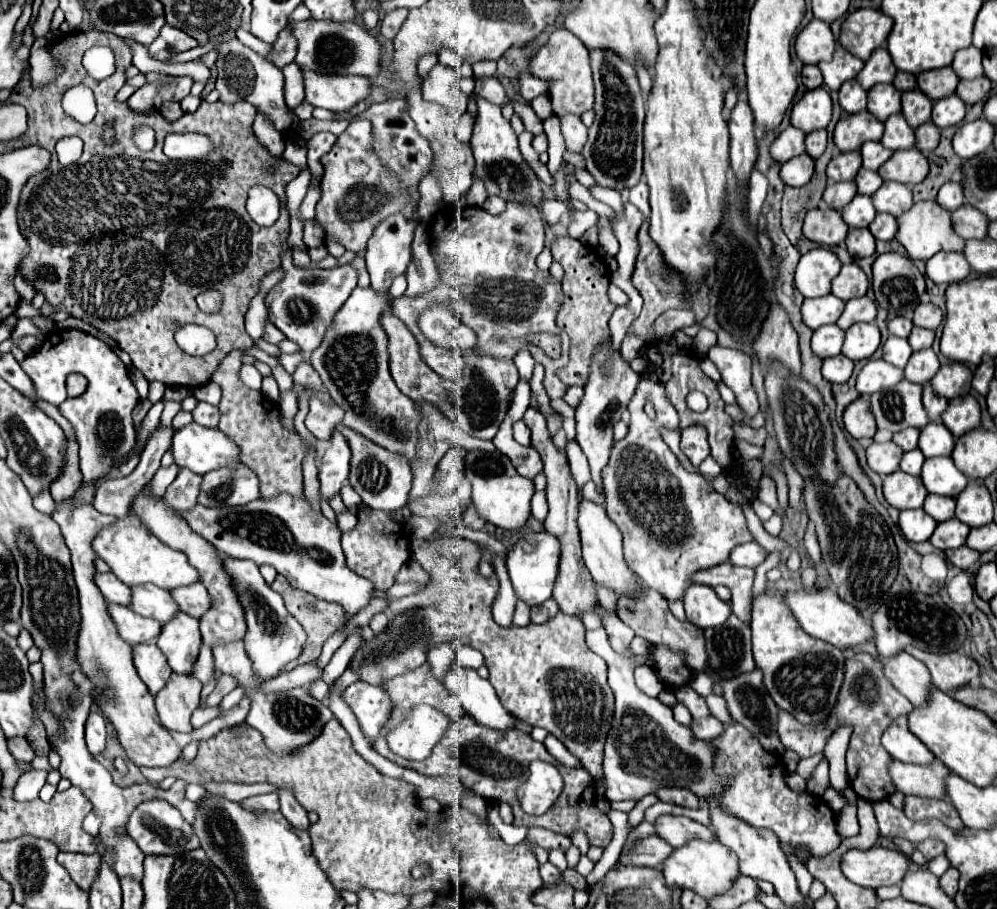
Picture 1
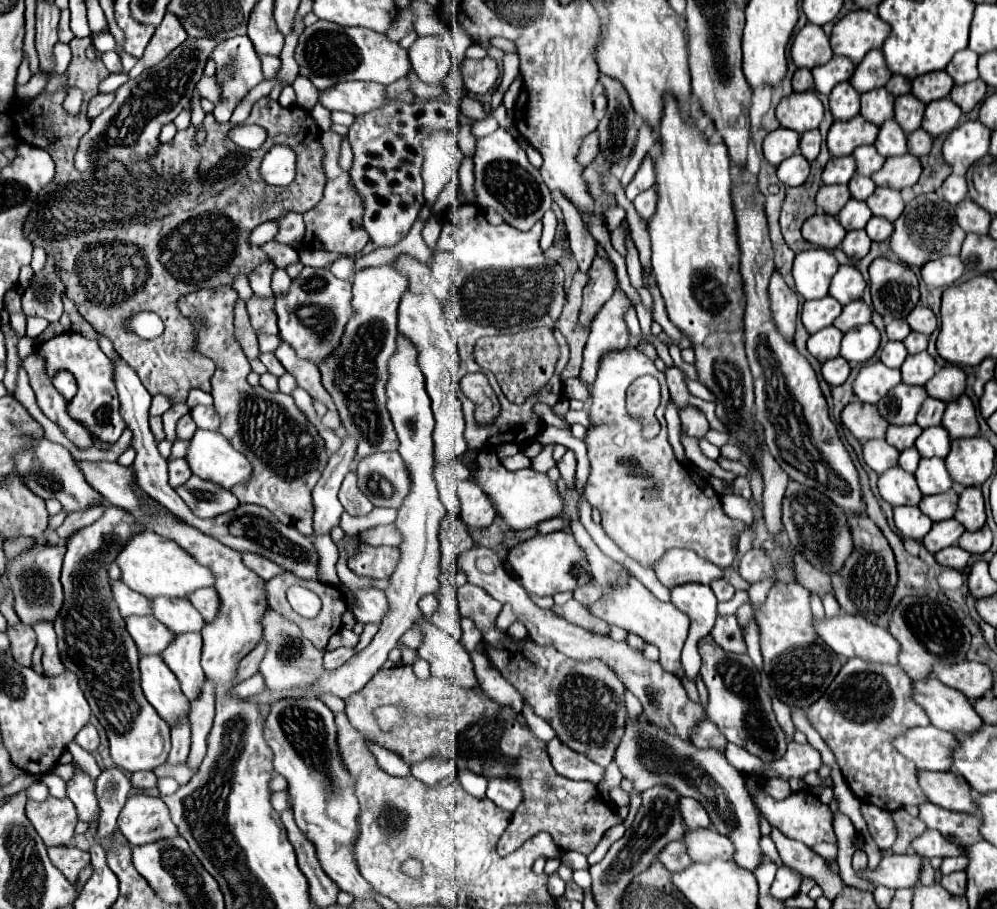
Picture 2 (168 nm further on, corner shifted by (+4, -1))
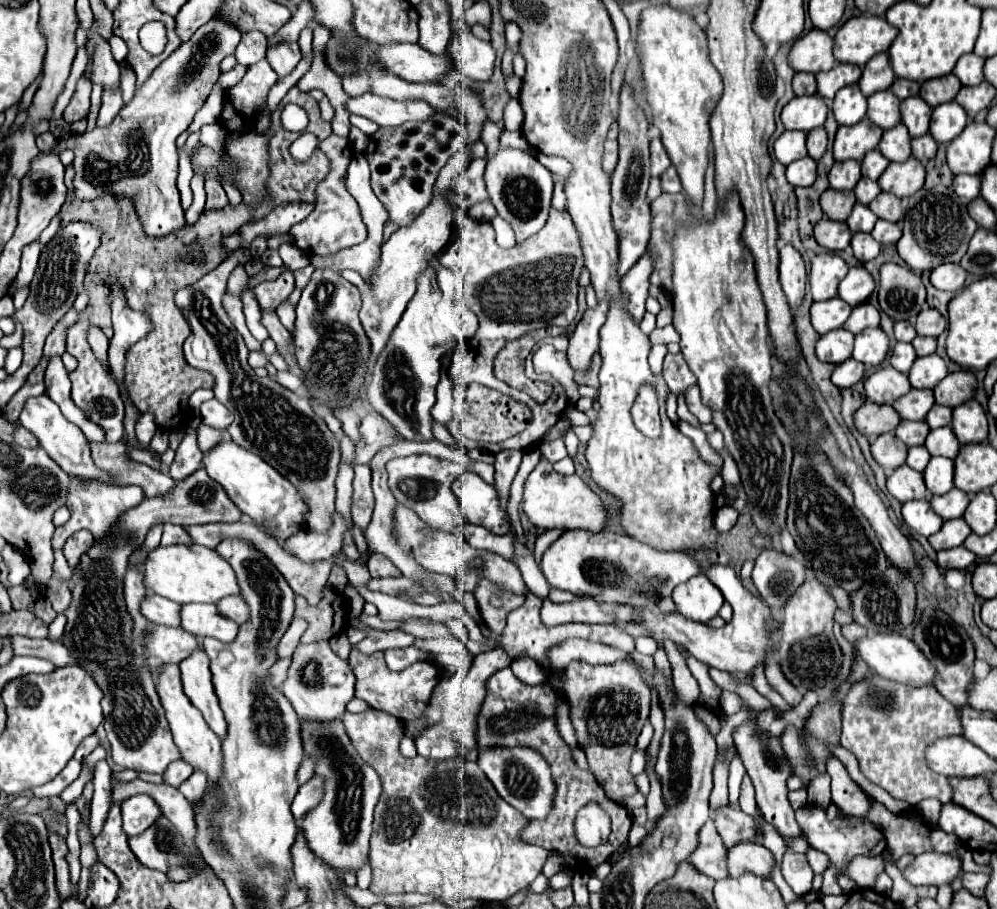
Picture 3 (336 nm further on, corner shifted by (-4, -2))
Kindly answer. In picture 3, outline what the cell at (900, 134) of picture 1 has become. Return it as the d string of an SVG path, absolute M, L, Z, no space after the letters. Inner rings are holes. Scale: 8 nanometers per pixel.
M897 124L895 128L885 130L877 148L891 162L905 162L911 156L911 136L905 124Z

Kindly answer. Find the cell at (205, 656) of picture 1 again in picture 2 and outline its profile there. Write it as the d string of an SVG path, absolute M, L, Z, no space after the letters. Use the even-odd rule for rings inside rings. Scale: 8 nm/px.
M205 679L203 693L191 701L191 753L189 753L189 765L197 769L205 757L207 751L207 735L213 725L215 715L215 697L213 697L213 681Z

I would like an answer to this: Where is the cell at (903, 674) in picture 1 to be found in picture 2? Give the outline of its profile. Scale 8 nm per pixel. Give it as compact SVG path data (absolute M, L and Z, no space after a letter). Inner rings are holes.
M935 677L913 681L913 699L925 709L931 725L943 731L975 731L981 727L981 717L975 713L969 699Z

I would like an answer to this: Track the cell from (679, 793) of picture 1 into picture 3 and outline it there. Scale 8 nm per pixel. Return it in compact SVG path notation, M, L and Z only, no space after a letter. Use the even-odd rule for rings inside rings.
M723 808L717 812L715 816L715 824L717 824L717 832L723 838L723 844L735 846L737 842L745 842L745 840L753 840L757 838L757 826L755 826L755 818L745 814L741 808Z

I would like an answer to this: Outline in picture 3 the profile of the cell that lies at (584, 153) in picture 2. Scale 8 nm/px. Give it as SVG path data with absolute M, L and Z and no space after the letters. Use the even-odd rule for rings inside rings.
M606 140L604 143L604 152L602 159L602 167L607 174L611 174L615 170L618 162L618 142L617 140Z

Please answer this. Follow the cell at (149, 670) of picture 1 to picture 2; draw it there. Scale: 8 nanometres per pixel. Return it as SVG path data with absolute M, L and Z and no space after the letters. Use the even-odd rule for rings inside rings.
M143 655L139 661L141 689L157 713L171 725L177 717L189 713L189 699L181 693L177 677L159 655Z

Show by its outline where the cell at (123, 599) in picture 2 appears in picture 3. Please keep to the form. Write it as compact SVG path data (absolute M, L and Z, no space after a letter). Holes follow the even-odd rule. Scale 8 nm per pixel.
M149 594L141 604L143 616L153 624L163 626L179 626L181 624L181 606L169 598L161 598L157 594Z

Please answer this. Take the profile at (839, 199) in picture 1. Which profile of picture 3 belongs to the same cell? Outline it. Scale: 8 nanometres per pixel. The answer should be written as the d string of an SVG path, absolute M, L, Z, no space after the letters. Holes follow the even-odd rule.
M827 188L821 194L821 208L831 220L845 222L853 210L853 204L855 204L855 194L851 190Z

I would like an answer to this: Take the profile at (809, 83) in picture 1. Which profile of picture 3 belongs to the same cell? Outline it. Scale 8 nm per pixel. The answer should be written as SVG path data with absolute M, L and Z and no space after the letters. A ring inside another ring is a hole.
M797 72L795 78L793 78L793 92L795 92L795 96L815 94L817 92L815 76L813 74L805 74L805 72Z

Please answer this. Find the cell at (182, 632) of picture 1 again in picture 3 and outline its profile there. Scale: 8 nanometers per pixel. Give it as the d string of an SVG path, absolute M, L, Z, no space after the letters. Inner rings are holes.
M197 650L189 658L185 658L179 666L181 666L183 692L187 694L191 704L201 710L201 714L203 714L205 722L209 724L209 728L219 738L225 738L227 722L223 718L219 698L217 698L217 694L213 690L207 654L203 650Z

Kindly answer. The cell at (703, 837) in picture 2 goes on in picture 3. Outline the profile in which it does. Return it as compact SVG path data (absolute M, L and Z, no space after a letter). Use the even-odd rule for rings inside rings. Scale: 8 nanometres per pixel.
M739 842L733 848L729 848L727 856L729 864L729 874L733 878L751 872L761 878L771 878L771 872L775 868L775 856L759 842Z

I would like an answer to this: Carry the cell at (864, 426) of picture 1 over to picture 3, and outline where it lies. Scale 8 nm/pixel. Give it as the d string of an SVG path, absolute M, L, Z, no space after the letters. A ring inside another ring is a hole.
M865 402L865 406L861 406L855 412L855 426L867 438L875 438L885 432L895 432L899 422L901 418L893 410L893 406L877 406L877 404Z

